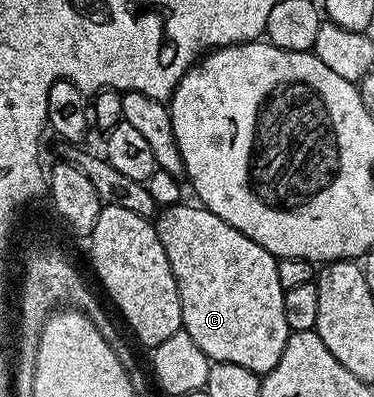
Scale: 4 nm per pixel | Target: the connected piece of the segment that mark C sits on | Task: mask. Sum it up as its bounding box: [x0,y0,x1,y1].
[154,202,290,374]

